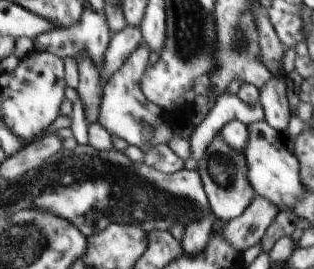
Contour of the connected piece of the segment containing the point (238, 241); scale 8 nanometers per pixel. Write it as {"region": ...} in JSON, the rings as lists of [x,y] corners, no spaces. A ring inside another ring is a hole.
{"region":[[[255,194],[249,207],[239,217],[228,222],[216,219],[212,233],[221,234],[237,251],[243,252],[261,241],[279,213],[281,211],[274,203]]]}

